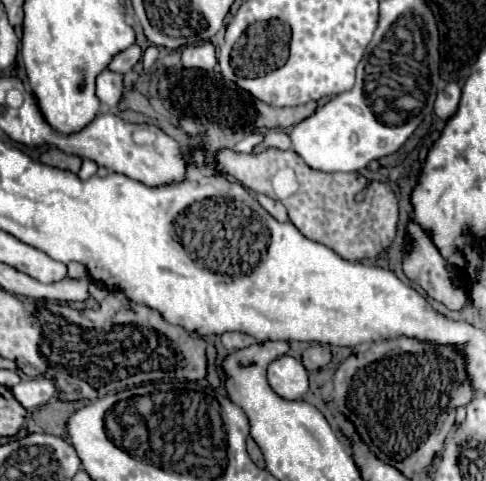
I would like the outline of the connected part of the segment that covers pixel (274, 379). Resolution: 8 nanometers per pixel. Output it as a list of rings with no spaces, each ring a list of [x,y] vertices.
[[[287,354],[267,366],[267,380],[269,386],[285,400],[299,400],[309,388],[303,364]]]

